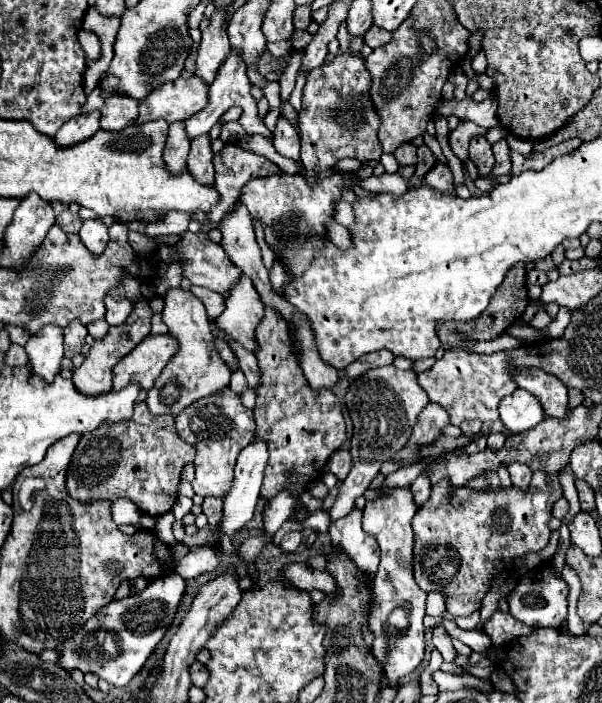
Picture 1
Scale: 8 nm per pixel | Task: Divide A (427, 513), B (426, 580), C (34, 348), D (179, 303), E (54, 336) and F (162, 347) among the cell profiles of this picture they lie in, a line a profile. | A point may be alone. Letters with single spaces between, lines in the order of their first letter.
A B
C E
D
F

